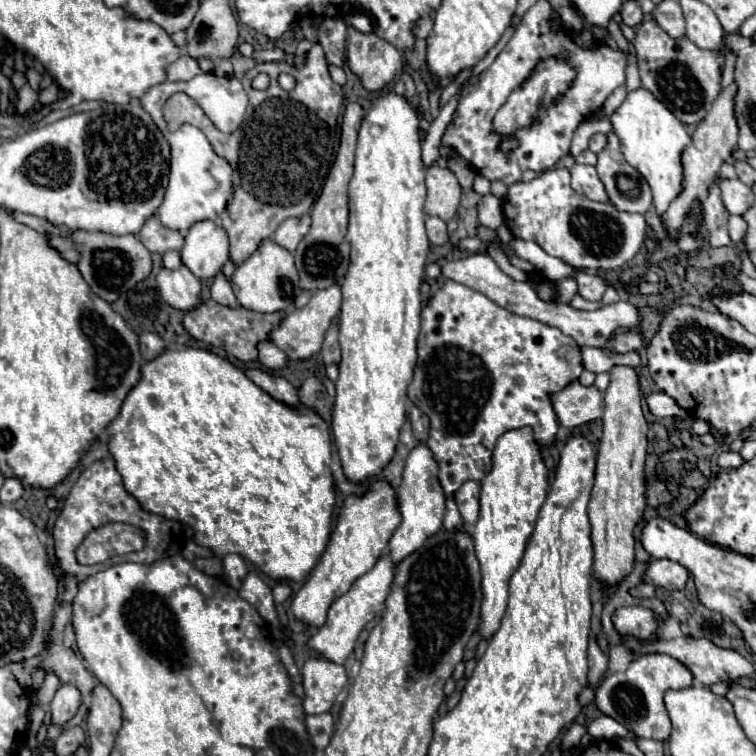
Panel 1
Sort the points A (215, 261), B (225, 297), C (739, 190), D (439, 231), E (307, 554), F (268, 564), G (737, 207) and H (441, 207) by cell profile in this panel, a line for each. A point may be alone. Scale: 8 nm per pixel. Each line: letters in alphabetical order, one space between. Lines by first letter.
A
B
C G
D
E F
H

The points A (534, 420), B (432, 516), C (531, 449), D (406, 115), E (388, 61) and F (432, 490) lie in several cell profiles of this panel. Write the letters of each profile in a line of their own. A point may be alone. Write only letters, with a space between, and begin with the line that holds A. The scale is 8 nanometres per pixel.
A
B F
C
D
E

